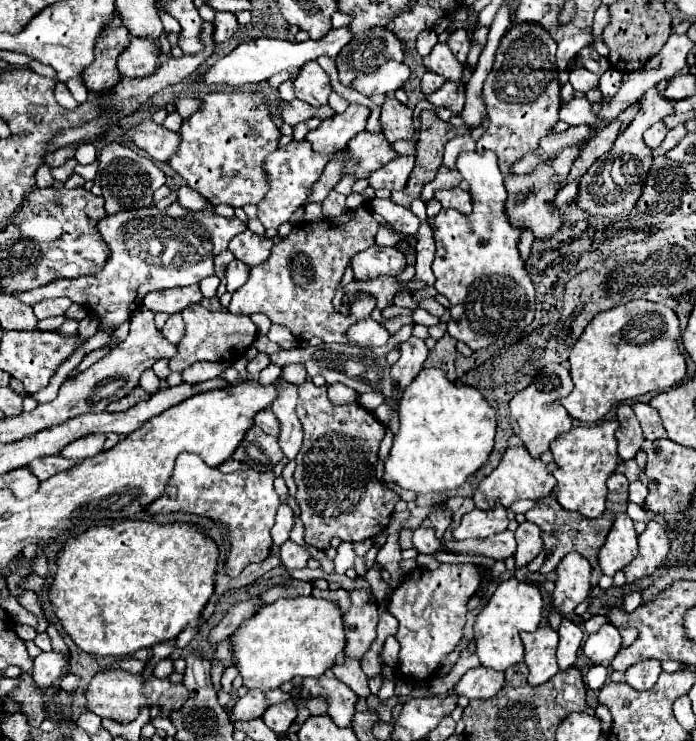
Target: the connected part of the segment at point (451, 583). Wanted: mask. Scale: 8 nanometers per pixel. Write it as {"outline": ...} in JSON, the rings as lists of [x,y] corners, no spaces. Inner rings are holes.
{"outline":[[[442,564],[436,570],[416,568],[392,592],[388,612],[398,620],[396,640],[400,642],[400,676],[416,682],[428,682],[438,670],[442,658],[462,640],[468,600],[476,594],[480,572],[474,564]]]}

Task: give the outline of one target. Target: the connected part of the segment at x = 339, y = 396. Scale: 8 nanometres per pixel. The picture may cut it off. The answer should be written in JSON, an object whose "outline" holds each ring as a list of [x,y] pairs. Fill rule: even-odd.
{"outline":[[[330,384],[330,386],[328,386],[328,398],[330,398],[330,402],[332,402],[334,406],[342,406],[342,404],[356,402],[358,394],[356,394],[352,388],[344,386],[344,384]]]}

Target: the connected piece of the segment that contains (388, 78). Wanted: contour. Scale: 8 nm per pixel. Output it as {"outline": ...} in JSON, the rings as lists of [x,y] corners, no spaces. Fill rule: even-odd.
{"outline":[[[388,60],[388,64],[382,64],[376,72],[358,76],[358,80],[354,80],[354,90],[364,96],[390,94],[402,88],[408,78],[410,78],[410,68],[404,62]]]}

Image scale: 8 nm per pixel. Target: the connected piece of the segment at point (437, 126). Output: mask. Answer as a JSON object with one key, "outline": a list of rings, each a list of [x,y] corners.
{"outline":[[[422,110],[420,112],[420,136],[416,140],[416,164],[410,174],[410,180],[404,190],[392,192],[392,202],[410,208],[412,200],[420,196],[422,188],[434,180],[438,168],[442,166],[442,154],[444,154],[444,144],[460,136],[464,128],[454,128],[448,122],[442,122],[432,110]]]}

